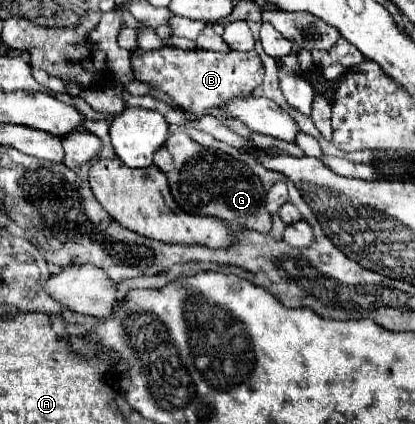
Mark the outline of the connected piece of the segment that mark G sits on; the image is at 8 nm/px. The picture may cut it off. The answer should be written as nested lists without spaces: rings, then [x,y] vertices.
[[[174,131],[170,133],[168,141],[154,153],[154,165],[166,173],[172,197],[186,213],[210,215],[222,219],[230,227],[270,233],[272,219],[264,205],[266,191],[246,163],[218,149],[204,149],[184,131]]]

